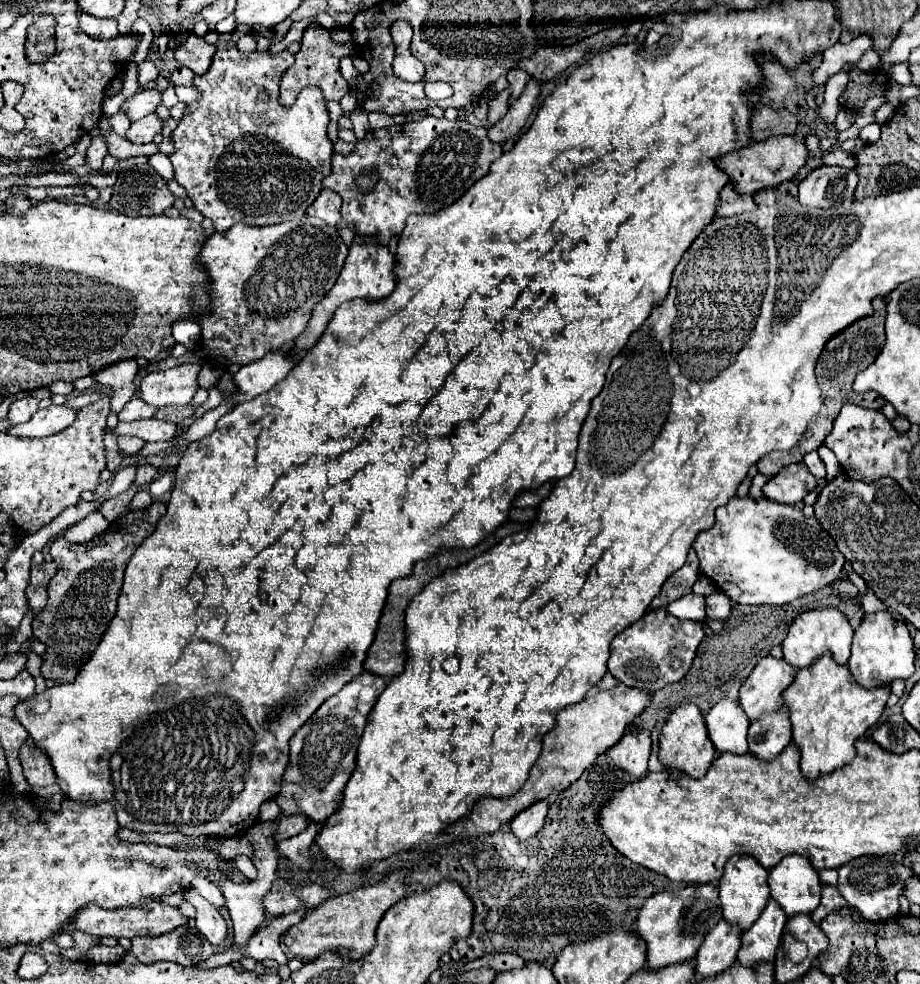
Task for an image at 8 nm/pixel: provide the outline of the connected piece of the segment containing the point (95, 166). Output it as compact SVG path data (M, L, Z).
M94 138L88 152L86 152L86 166L92 170L100 170L102 168L102 158L106 156L106 144L100 138Z

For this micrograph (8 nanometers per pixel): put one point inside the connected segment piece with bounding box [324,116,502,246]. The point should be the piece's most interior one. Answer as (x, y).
(436, 162)

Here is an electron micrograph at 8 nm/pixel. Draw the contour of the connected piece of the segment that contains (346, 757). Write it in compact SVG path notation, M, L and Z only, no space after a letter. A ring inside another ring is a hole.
M364 672L356 676L352 684L346 684L336 696L328 698L314 714L312 720L292 736L290 740L290 762L282 776L282 788L276 796L284 816L306 816L316 824L324 824L328 816L340 806L342 792L356 768L356 748L366 726L366 716L376 704L380 692L386 688L384 678ZM362 688L374 692L372 698L362 698Z

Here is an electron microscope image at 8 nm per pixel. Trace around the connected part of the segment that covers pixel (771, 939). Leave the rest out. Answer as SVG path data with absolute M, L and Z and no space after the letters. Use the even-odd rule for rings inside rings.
M770 898L760 918L742 934L742 946L738 950L738 962L744 966L754 966L758 962L772 962L780 936L788 916Z

